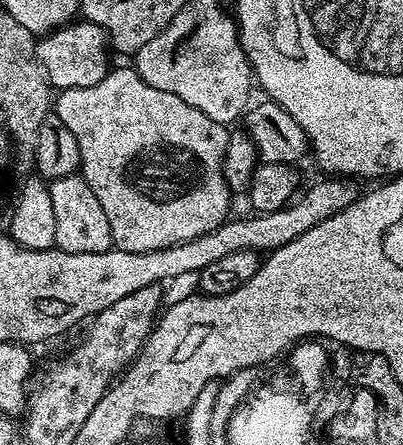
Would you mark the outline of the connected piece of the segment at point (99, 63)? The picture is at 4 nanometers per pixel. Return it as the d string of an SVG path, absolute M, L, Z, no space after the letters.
M75 20L70 24L59 27L49 34L44 34L38 39L35 54L39 57L39 63L43 65L43 71L47 74L47 80L56 91L62 92L73 88L89 88L89 84L97 84L107 75L109 63L109 43L107 34L100 26L86 20Z

